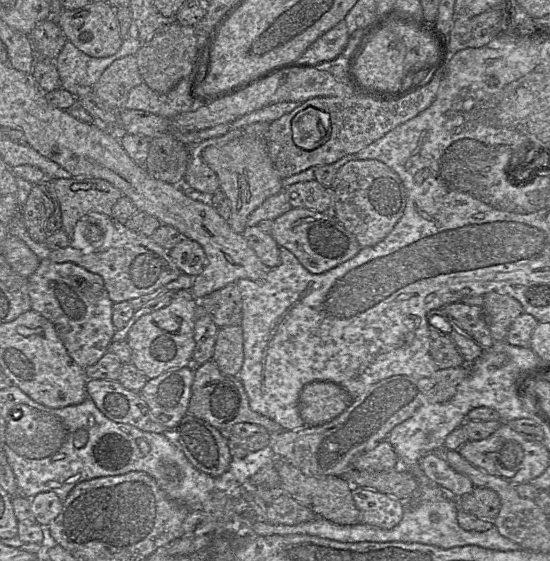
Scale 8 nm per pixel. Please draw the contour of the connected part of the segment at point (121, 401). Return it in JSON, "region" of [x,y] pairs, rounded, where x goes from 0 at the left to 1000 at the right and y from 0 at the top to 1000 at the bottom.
{"region":[[[160,676],[156,695],[160,708],[196,747],[240,758],[264,770],[304,768],[275,745],[271,727],[255,701],[225,692],[215,677]]]}

